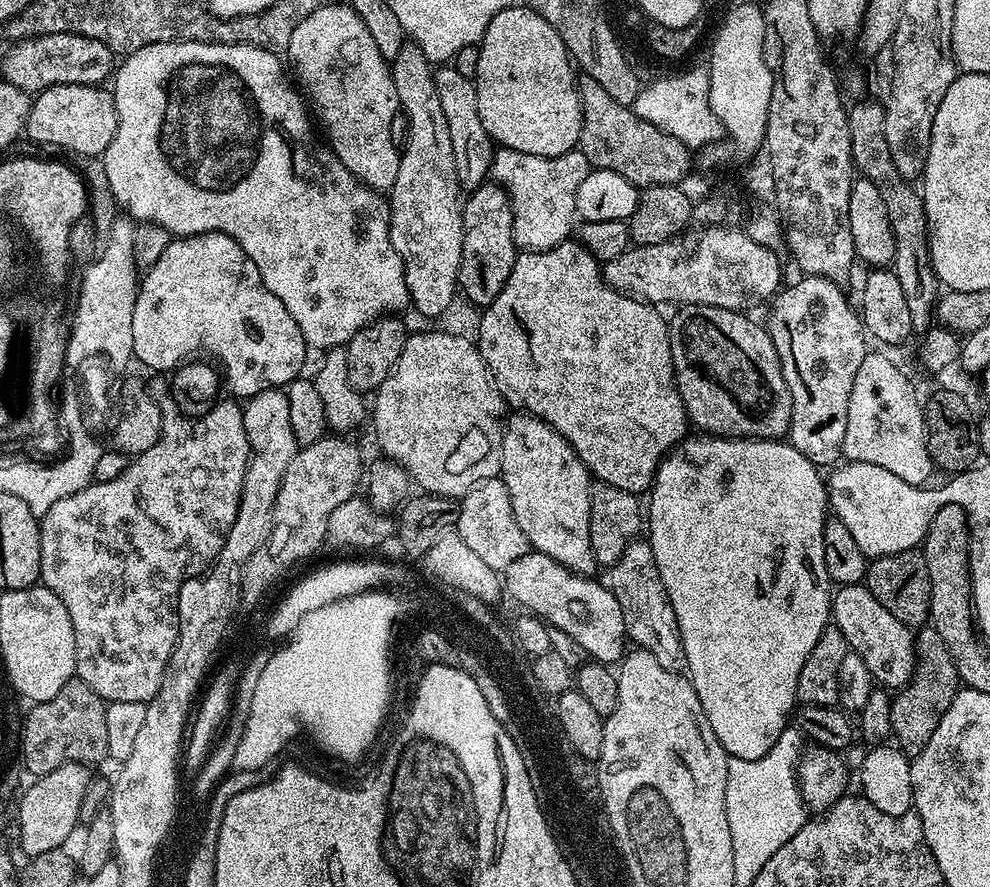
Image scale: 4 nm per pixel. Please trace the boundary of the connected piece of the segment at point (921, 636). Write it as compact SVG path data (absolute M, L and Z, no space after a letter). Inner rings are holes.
M924 626L915 633L916 668L912 671L912 679L892 696L890 722L892 736L900 751L905 754L921 752L930 742L930 734L942 722L942 714L950 710L950 702L954 702L957 692L962 687L958 670L954 666L954 658L950 658L950 650L946 650L946 642L938 635L938 630Z

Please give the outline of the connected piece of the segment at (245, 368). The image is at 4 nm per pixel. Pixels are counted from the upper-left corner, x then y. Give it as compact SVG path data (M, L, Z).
M221 232L169 239L166 250L162 250L162 258L143 273L136 289L133 357L156 372L167 373L195 357L192 355L196 351L209 352L213 361L220 360L226 388L236 398L256 396L271 388L283 389L303 373L300 371L310 353L310 346L302 338L302 330L298 330L294 318L290 318L290 310L286 310L286 306L282 306L282 302L266 290L262 274L258 274L258 266L254 266L233 236Z

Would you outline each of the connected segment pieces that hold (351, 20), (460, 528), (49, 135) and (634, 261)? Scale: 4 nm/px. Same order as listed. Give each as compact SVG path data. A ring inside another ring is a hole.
M333 2L333 4L331 4L331 5L330 5L330 6L322 6L322 10L314 10L314 14L310 14L310 18L306 18L306 22L302 22L302 23L300 23L300 24L299 24L299 25L298 25L298 30L294 30L294 34L293 34L293 35L292 35L292 37L291 37L291 38L290 38L290 46L289 46L289 47L288 47L288 50L287 50L287 53L286 53L286 56L287 56L287 59L288 59L288 58L290 58L290 59L292 59L292 68L293 68L293 69L292 69L292 68L291 68L291 71L292 71L292 72L293 72L293 73L294 73L294 76L295 76L295 72L294 72L294 71L296 71L296 76L297 76L297 77L296 77L296 76L295 76L295 79L296 79L296 80L297 80L297 81L298 81L298 84L299 84L299 80L298 80L298 79L300 79L300 84L301 84L301 85L300 85L300 84L299 84L299 87L300 87L300 88L301 88L301 89L302 89L302 92L303 92L303 95L304 95L304 96L305 96L305 97L307 97L307 99L308 99L308 100L309 100L309 101L310 101L310 104L311 104L311 100L310 100L310 99L312 99L312 104L313 104L313 105L312 105L312 104L311 104L311 107L312 107L312 108L313 108L313 109L315 109L315 108L314 108L314 107L316 107L316 108L317 108L317 112L314 112L314 116L315 116L315 119L316 119L316 120L317 120L317 121L318 121L318 124L319 124L319 120L318 120L318 119L320 119L320 124L321 124L321 126L322 126L322 127L324 127L324 132L325 132L325 134L326 134L326 135L328 135L328 140L326 140L326 144L327 144L327 147L329 147L329 148L331 148L331 149L332 149L332 152L333 152L333 154L335 154L335 156L337 156L337 157L338 157L338 159L340 159L340 161L341 161L341 162L342 162L342 166L346 166L346 170L350 170L350 174L351 174L351 175L352 175L352 176L353 176L353 177L354 177L354 178L355 178L355 179L356 179L356 180L359 180L359 181L360 181L360 183L362 183L362 184L365 184L365 186L367 186L367 188L374 188L374 189L376 189L376 191L377 191L377 192L379 192L379 193L381 193L381 194L384 194L384 193L387 193L387 192L388 192L388 191L389 191L389 190L391 190L391 189L392 189L392 187L393 187L393 186L394 186L394 178L398 178L398 166L399 166L399 165L400 165L400 152L399 152L399 151L398 151L398 144L395 144L395 142L394 142L394 141L392 141L392 119L394 119L394 118L395 118L395 116L396 116L396 112L397 112L397 116L398 116L398 109L399 109L399 108L400 108L400 103L399 103L399 102L398 102L398 94L397 94L397 93L396 93L396 91L395 91L395 90L394 90L394 78L393 78L393 77L392 77L392 70L391 70L391 67L390 67L390 64L389 64L389 61L387 61L387 60L384 60L384 59L383 59L383 58L382 58L382 54L378 54L378 45L377 45L377 44L376 44L376 43L375 43L375 42L374 42L374 38L370 38L370 30L366 30L366 25L365 25L365 24L363 24L363 23L362 23L362 18L358 18L358 14L357 14L357 13L356 13L356 11L354 11L354 9L353 9L353 8L352 8L352 6L351 6L351 3L348 3L348 2L344 2L344 4L340 4L340 2Z
M483 480L475 484L462 497L458 504L454 532L457 532L459 543L465 544L470 552L478 554L486 566L502 570L510 566L522 554L530 551L526 534L522 534L522 526L518 526L518 518L514 518L514 510L510 506L510 494L503 480Z
M63 84L35 93L28 109L26 136L36 144L53 144L56 148L65 148L66 151L77 152L80 156L99 157L110 146L117 126L116 103L112 101L112 93L107 87L95 84Z
M705 227L699 233L700 241L688 253L679 242L629 247L603 265L604 281L653 306L705 304L744 310L755 300L775 297L780 282L777 253L752 241L744 230L728 227Z

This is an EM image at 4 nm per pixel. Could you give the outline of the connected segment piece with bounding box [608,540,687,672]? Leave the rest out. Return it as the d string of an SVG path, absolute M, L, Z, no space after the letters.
M635 540L628 544L622 558L609 569L611 589L622 610L623 624L627 637L639 648L654 654L654 658L666 670L683 671L685 650L681 642L681 632L677 626L677 615L670 605L669 596L662 586L661 575L654 562L652 545L644 540Z

